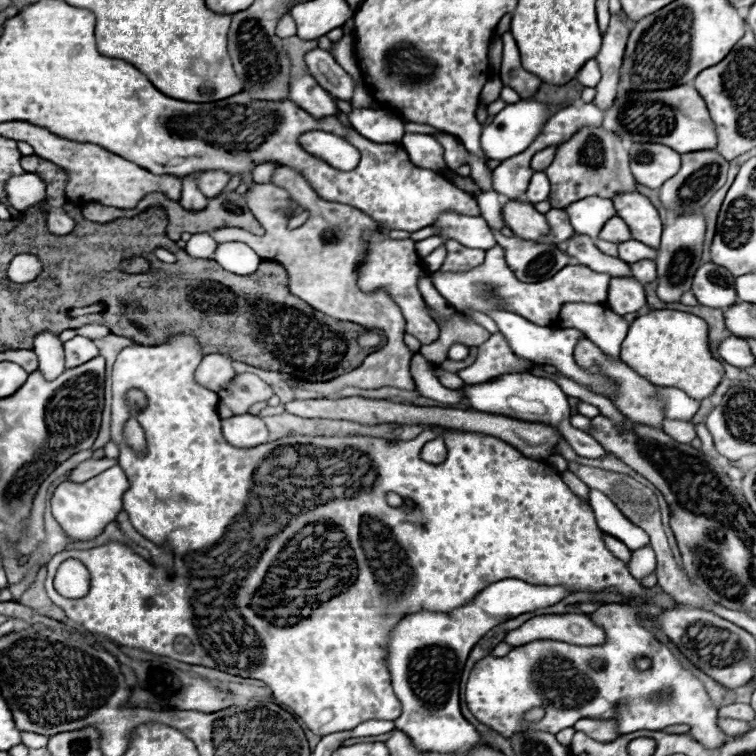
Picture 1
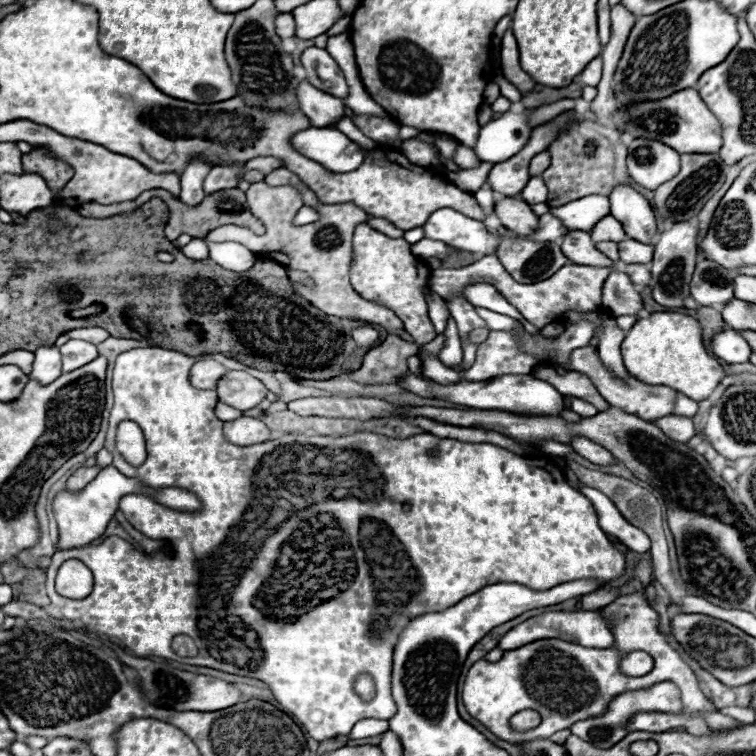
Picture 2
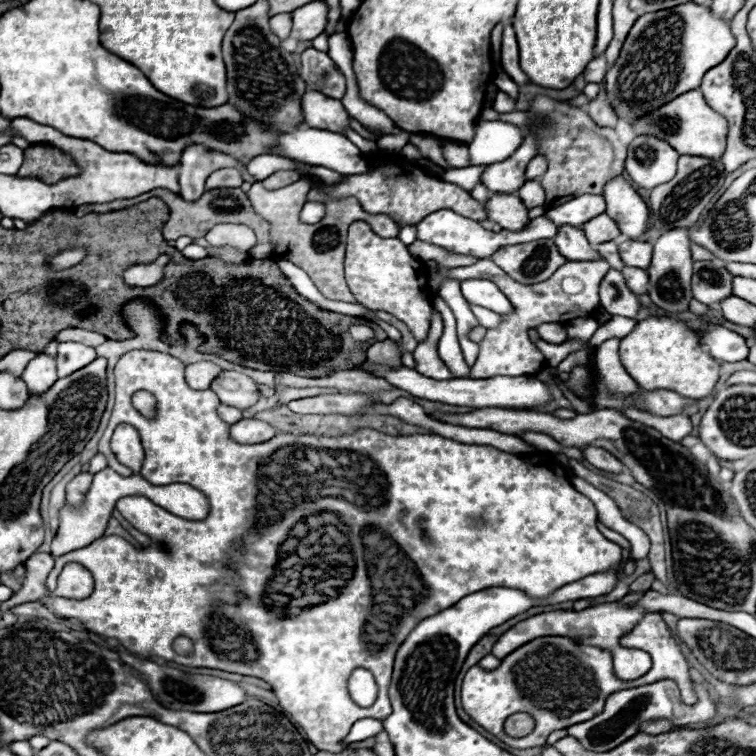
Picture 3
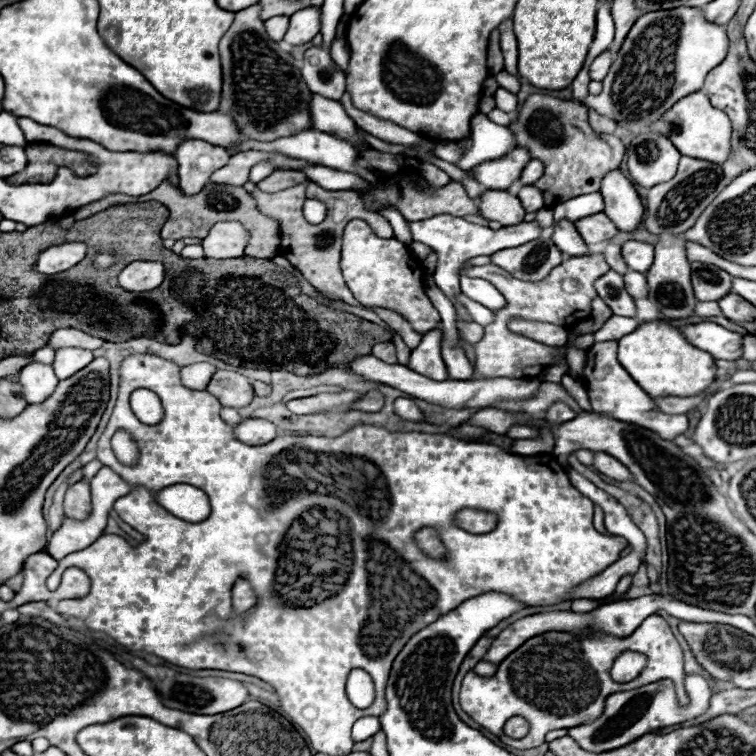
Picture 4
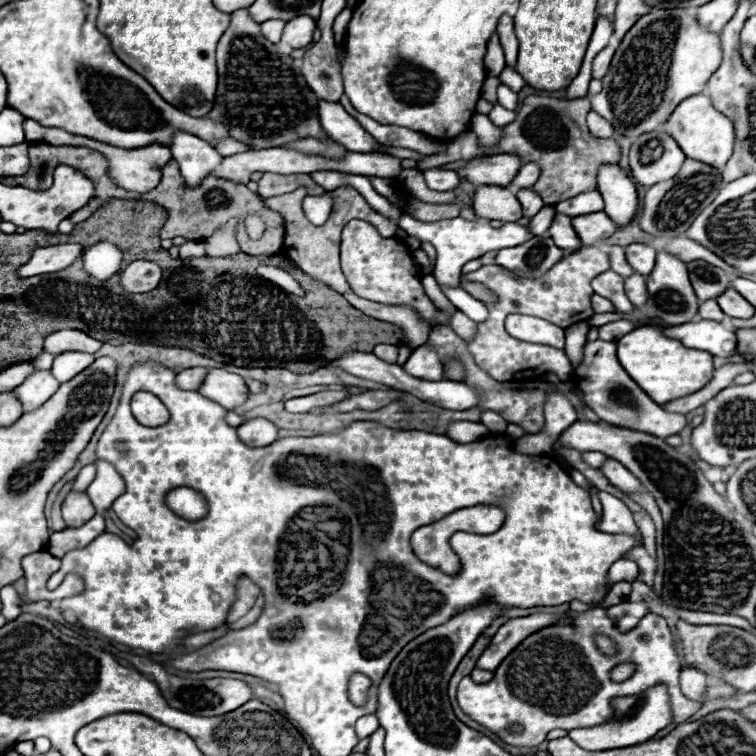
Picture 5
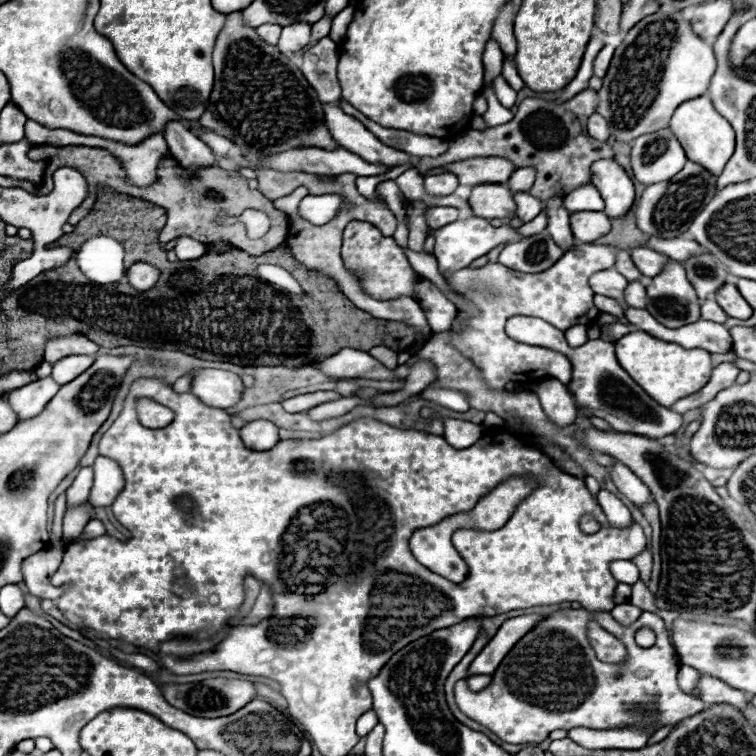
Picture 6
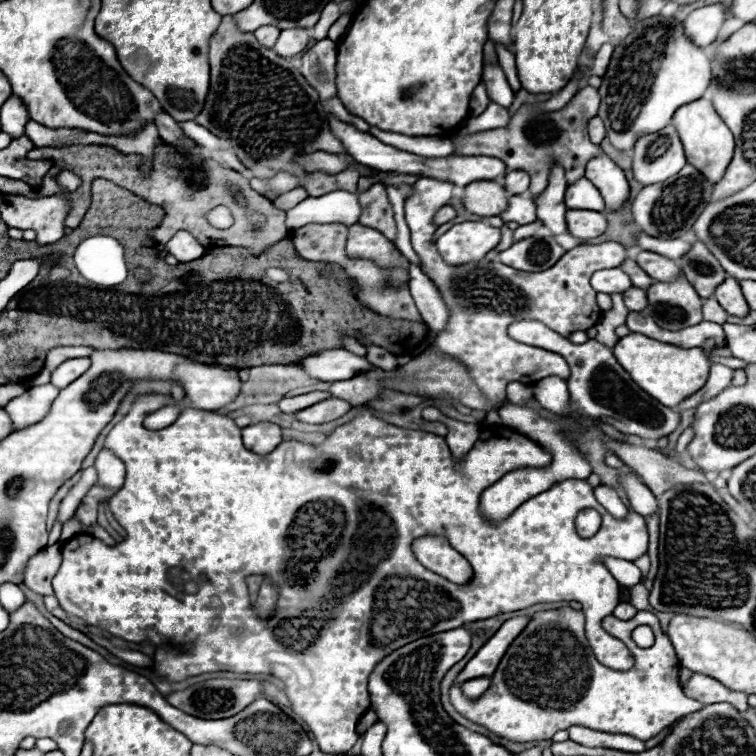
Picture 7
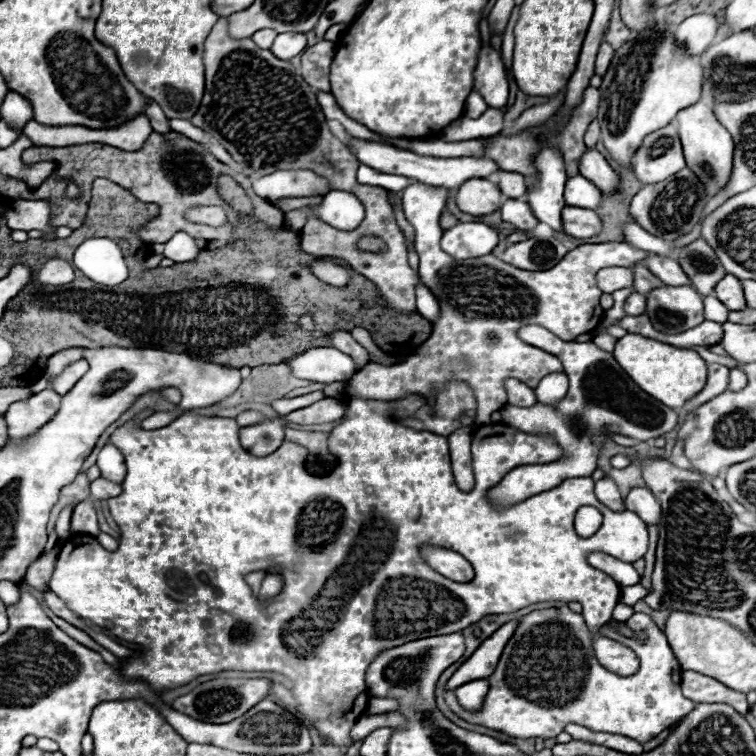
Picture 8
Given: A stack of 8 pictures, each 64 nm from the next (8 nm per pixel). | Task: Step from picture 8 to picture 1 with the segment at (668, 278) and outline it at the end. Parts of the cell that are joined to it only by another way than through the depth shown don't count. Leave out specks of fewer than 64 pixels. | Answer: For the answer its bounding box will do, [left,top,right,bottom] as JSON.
[618,240,656,264]

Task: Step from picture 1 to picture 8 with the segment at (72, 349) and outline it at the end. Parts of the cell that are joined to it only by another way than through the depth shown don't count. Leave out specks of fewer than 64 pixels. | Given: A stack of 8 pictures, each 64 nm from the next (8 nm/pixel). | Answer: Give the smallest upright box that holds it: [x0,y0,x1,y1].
[52,360,88,394]

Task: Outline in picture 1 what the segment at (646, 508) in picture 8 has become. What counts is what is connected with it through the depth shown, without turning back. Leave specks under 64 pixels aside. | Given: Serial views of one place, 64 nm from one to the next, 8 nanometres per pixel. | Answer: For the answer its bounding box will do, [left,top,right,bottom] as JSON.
[464,372,604,458]

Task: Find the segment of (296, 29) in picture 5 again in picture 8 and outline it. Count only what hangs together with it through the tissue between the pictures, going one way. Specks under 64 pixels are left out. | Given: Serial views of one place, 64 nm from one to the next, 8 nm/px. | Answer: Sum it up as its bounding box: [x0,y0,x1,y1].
[270,32,306,60]

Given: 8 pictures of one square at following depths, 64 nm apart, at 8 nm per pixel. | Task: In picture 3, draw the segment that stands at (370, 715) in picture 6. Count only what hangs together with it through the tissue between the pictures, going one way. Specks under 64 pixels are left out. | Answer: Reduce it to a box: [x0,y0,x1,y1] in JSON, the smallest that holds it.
[344,718,384,744]

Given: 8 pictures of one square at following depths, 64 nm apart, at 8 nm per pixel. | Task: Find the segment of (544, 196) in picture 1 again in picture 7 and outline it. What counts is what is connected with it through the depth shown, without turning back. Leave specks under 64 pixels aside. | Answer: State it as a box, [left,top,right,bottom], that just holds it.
[500,194,536,224]

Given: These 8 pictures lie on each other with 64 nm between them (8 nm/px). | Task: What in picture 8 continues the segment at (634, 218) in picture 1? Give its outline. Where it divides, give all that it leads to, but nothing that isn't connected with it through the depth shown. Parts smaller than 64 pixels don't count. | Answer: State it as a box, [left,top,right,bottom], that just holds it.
[580,150,620,196]

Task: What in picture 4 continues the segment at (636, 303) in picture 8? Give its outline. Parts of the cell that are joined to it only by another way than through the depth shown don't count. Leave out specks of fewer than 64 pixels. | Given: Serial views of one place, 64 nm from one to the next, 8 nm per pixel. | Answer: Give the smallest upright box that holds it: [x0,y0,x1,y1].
[624,270,648,298]

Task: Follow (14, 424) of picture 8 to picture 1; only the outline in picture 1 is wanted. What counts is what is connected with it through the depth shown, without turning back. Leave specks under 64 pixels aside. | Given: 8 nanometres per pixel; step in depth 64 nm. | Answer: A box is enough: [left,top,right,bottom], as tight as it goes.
[34,332,64,380]

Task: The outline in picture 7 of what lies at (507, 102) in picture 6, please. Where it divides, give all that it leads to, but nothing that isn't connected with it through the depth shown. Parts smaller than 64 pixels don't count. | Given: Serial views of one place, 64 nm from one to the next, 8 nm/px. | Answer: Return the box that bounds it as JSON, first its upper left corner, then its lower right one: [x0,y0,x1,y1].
[482,64,514,106]

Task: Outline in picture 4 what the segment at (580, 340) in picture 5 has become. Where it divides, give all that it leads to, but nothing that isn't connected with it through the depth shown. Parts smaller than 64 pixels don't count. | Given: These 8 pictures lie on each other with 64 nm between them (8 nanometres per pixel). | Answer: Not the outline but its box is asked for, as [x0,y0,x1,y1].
[568,348,586,380]

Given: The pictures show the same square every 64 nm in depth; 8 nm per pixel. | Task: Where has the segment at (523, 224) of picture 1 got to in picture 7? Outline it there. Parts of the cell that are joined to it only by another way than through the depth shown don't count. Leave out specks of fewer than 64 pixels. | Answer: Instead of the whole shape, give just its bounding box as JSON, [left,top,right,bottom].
[462,182,508,216]

